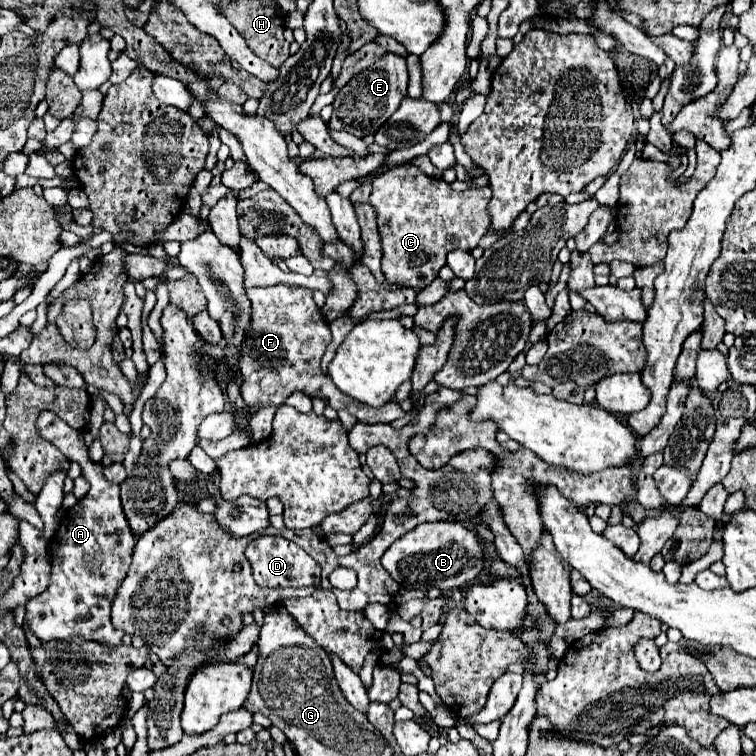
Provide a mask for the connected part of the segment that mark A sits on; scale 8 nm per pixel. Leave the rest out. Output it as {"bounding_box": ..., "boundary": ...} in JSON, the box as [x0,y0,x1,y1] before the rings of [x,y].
{"bounding_box":[24,413,136,645],"boundary":[[[54,413],[40,415],[38,431],[44,439],[54,443],[66,459],[80,463],[82,475],[90,481],[90,491],[62,515],[62,521],[48,543],[52,551],[50,587],[40,597],[26,603],[24,623],[28,623],[30,633],[34,633],[40,641],[82,635],[106,645],[120,645],[124,633],[112,627],[110,607],[122,577],[126,577],[132,549],[136,545],[120,505],[120,487],[104,479],[102,465],[90,461],[82,431],[72,429]]]}

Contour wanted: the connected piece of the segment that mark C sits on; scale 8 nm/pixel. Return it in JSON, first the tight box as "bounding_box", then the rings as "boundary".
{"bounding_box":[370,165,492,289],"boundary":[[[402,165],[392,167],[382,173],[378,173],[372,181],[372,195],[370,205],[376,211],[378,217],[378,231],[382,237],[382,273],[388,283],[400,285],[400,287],[414,287],[424,289],[428,287],[436,277],[438,271],[446,265],[446,255],[454,249],[472,251],[480,237],[486,235],[490,217],[486,205],[490,203],[492,191],[490,187],[482,189],[468,189],[468,191],[454,191],[444,179],[428,177],[414,165]]]}

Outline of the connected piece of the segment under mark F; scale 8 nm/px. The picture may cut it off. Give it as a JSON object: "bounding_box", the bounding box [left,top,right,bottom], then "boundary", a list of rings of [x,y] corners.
{"bounding_box":[240,285,404,423],"boundary":[[[274,285],[274,287],[252,287],[246,291],[250,303],[252,303],[252,321],[250,329],[246,329],[246,341],[242,341],[242,361],[240,361],[240,373],[242,373],[242,399],[248,407],[270,407],[270,405],[282,405],[288,395],[294,391],[302,391],[310,397],[322,397],[326,405],[338,409],[350,411],[358,421],[362,423],[392,423],[394,419],[400,419],[404,411],[398,407],[396,401],[390,401],[390,405],[384,405],[382,409],[366,409],[366,405],[356,405],[352,403],[350,407],[344,405],[342,393],[334,389],[330,383],[328,375],[322,375],[320,371],[320,359],[332,339],[328,323],[322,319],[320,309],[316,307],[312,299],[312,291],[306,287],[296,287],[296,285]]]}

